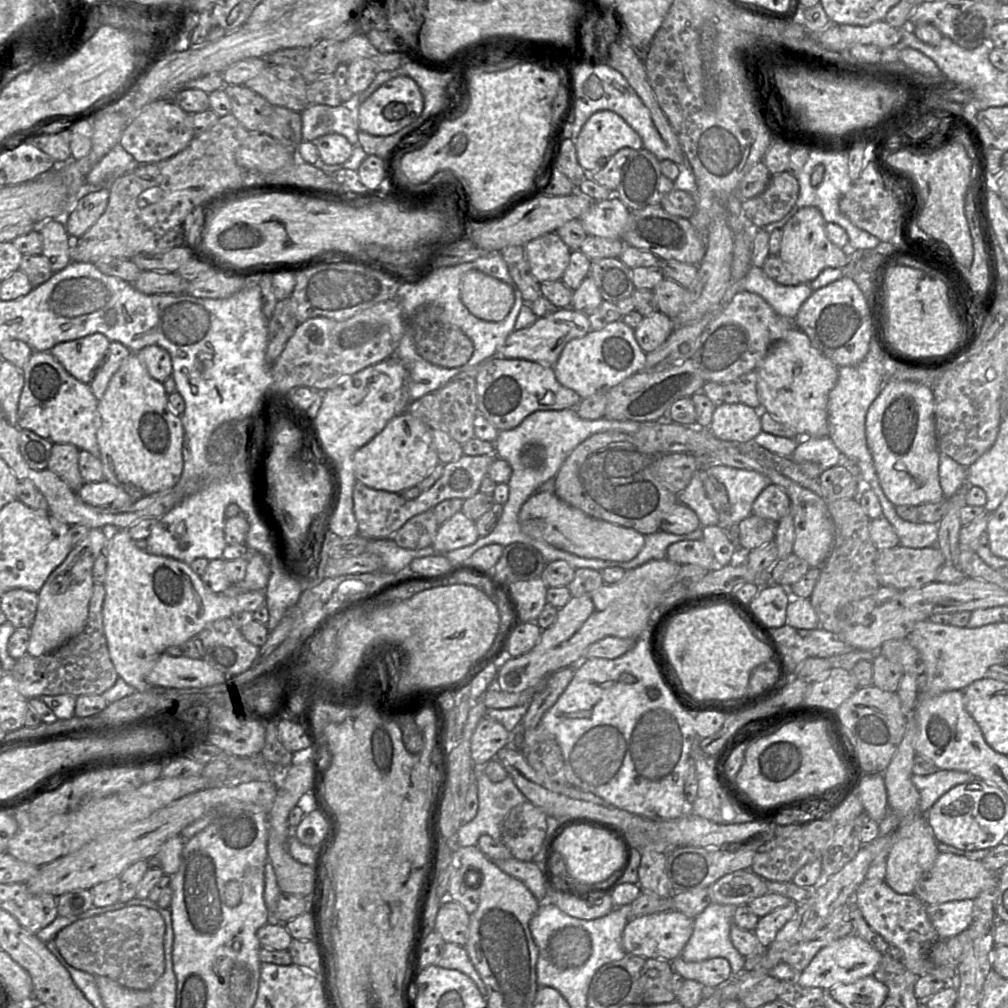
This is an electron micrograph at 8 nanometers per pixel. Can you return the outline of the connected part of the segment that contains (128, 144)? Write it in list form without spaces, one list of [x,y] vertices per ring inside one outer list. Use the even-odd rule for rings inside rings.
[[[158,99],[146,105],[124,128],[120,145],[135,159],[136,164],[166,160],[184,148],[194,138],[190,114],[171,99]]]

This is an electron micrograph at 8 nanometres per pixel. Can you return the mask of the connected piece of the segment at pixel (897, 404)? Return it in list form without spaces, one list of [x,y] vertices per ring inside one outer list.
[[[887,380],[866,414],[866,441],[881,488],[894,506],[938,503],[944,498],[939,481],[939,453],[933,390],[925,385]]]

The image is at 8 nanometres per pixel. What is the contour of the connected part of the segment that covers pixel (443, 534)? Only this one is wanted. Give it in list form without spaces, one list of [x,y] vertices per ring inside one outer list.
[[[459,511],[439,525],[432,547],[436,553],[446,554],[471,545],[478,538],[475,522]]]

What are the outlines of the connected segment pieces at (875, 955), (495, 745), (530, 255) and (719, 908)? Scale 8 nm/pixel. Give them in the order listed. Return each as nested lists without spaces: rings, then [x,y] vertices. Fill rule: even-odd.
[[[852,934],[838,938],[822,948],[808,966],[796,978],[802,987],[818,987],[829,991],[841,984],[851,984],[866,976],[873,975],[881,961],[881,954],[868,942]]]
[[[487,717],[482,718],[471,738],[471,758],[475,767],[483,767],[495,759],[499,750],[511,743],[512,733]]]
[[[547,233],[525,244],[525,257],[539,283],[561,280],[570,261],[570,248],[556,233]]]
[[[711,903],[694,919],[693,933],[681,956],[687,962],[699,962],[722,957],[728,960],[731,975],[742,973],[745,957],[733,946],[730,931],[733,905]]]

